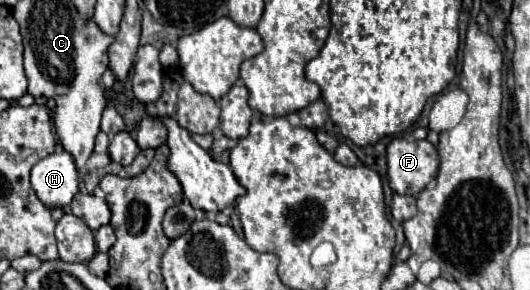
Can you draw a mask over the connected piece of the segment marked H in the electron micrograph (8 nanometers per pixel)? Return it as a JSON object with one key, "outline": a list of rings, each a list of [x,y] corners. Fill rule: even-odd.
{"outline":[[[60,149],[32,167],[32,187],[48,207],[64,207],[78,193],[78,169],[74,157]]]}

